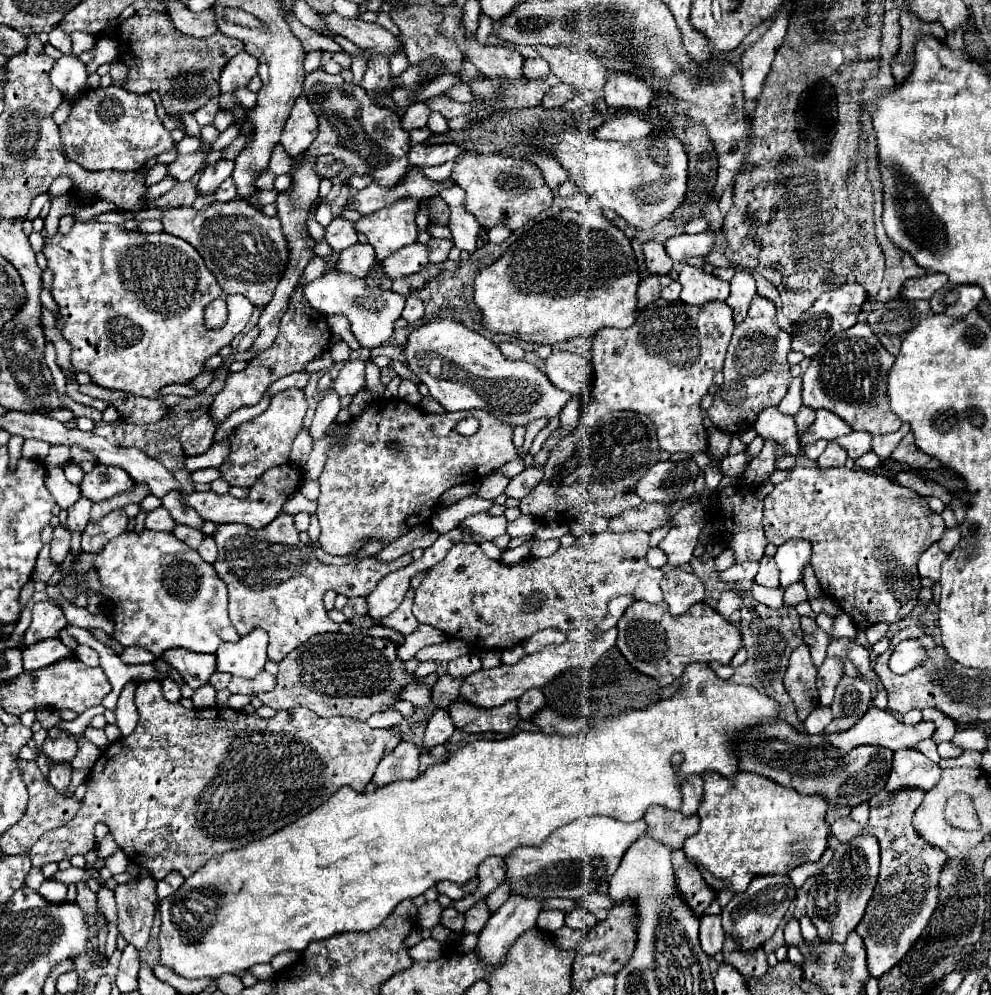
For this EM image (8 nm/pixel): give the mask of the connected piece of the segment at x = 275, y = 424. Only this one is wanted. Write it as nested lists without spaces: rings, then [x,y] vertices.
[[[290,387],[286,391],[276,393],[262,415],[258,415],[252,421],[240,423],[236,431],[230,435],[230,455],[218,467],[220,477],[230,485],[248,489],[264,475],[266,469],[288,463],[292,441],[302,429],[302,419],[306,415],[306,409],[308,409],[308,403],[306,403],[304,391],[300,391],[298,387]]]

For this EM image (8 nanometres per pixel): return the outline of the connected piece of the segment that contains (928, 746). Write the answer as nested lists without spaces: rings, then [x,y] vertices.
[[[924,739],[922,743],[916,745],[916,749],[922,751],[922,753],[924,753],[928,759],[932,759],[934,763],[940,761],[940,755],[938,755],[938,751],[936,751],[936,743],[932,743],[932,739]]]

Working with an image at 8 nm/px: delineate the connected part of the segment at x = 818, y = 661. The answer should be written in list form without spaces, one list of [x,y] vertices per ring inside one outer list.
[[[802,617],[802,631],[804,631],[804,641],[810,645],[810,655],[816,667],[820,667],[826,659],[826,649],[830,645],[830,635],[822,631],[812,617]]]

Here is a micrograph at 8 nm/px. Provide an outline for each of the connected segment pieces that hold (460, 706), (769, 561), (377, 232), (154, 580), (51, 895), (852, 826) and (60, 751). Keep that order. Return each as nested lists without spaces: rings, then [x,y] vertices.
[[[456,697],[448,705],[448,713],[452,717],[452,723],[456,729],[466,733],[486,733],[486,731],[498,731],[502,727],[514,727],[518,719],[506,719],[506,703],[502,707],[484,709],[476,707],[462,697]]]
[[[764,555],[764,557],[760,559],[760,569],[758,569],[758,575],[756,575],[754,581],[756,581],[758,585],[764,585],[764,587],[780,587],[778,569],[776,569],[774,557]]]
[[[398,199],[380,211],[360,217],[354,223],[356,231],[364,233],[370,245],[376,249],[376,261],[384,261],[400,247],[416,241],[418,207],[418,199]]]
[[[144,529],[140,535],[136,533],[122,533],[120,537],[112,539],[100,555],[86,555],[80,553],[76,559],[68,555],[64,559],[64,573],[78,571],[82,575],[84,587],[60,587],[62,595],[72,601],[72,591],[80,593],[84,589],[94,589],[102,596],[103,613],[114,619],[114,639],[124,647],[136,645],[150,651],[156,657],[162,657],[168,649],[188,649],[196,653],[214,653],[222,641],[236,641],[240,635],[232,627],[228,619],[228,593],[224,581],[218,579],[214,567],[204,563],[192,547],[180,543],[172,533],[166,531],[150,531]]]
[[[46,879],[42,883],[42,887],[38,889],[38,893],[44,899],[48,899],[48,901],[58,901],[60,903],[60,901],[66,899],[66,885],[60,883],[60,881],[56,881],[56,879]]]
[[[880,791],[870,799],[870,819],[866,827],[860,827],[850,816],[832,823],[832,833],[841,842],[861,835],[876,835],[880,841],[880,875],[874,895],[866,907],[864,919],[858,923],[856,933],[864,939],[868,951],[868,971],[872,977],[880,977],[890,971],[914,945],[914,941],[926,929],[932,913],[938,907],[938,877],[946,867],[946,851],[926,843],[912,827],[912,815],[922,803],[926,791]]]
[[[66,737],[66,739],[46,739],[42,743],[42,751],[52,759],[52,761],[60,761],[60,759],[68,759],[72,761],[76,755],[76,739],[74,737]]]

